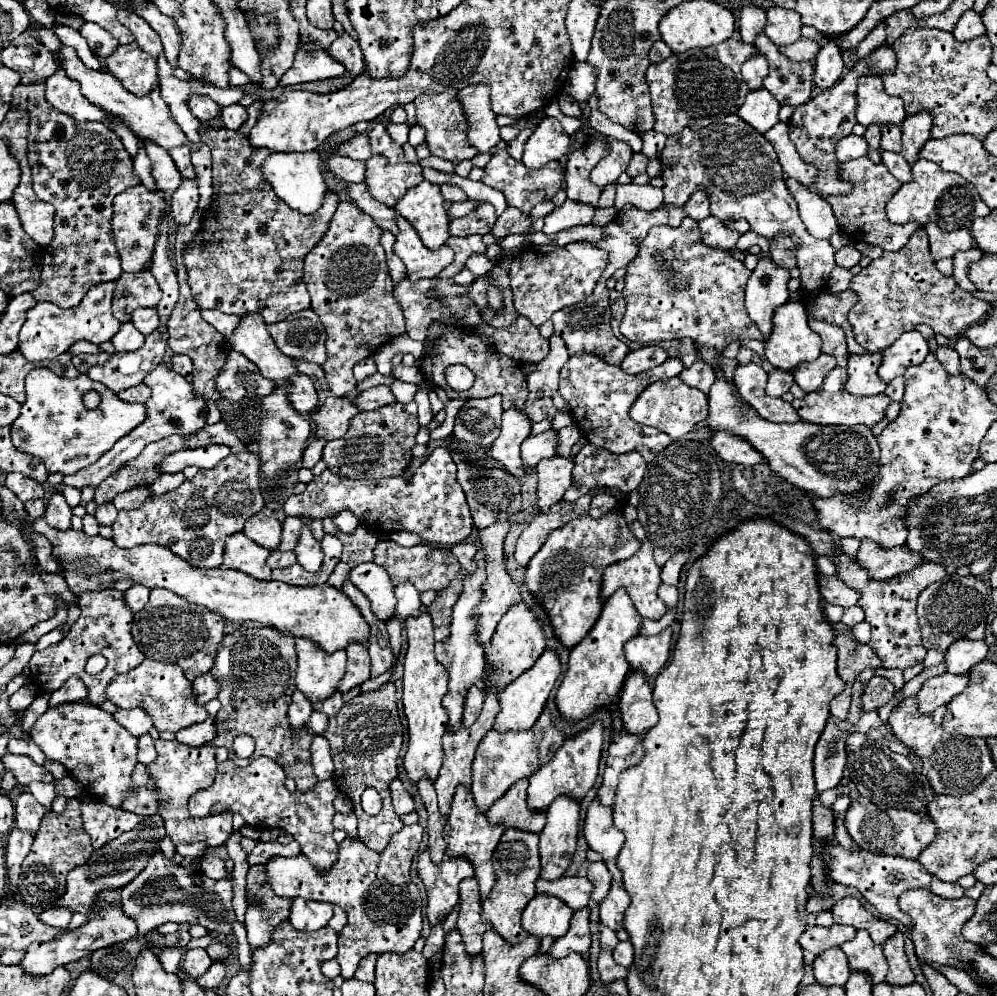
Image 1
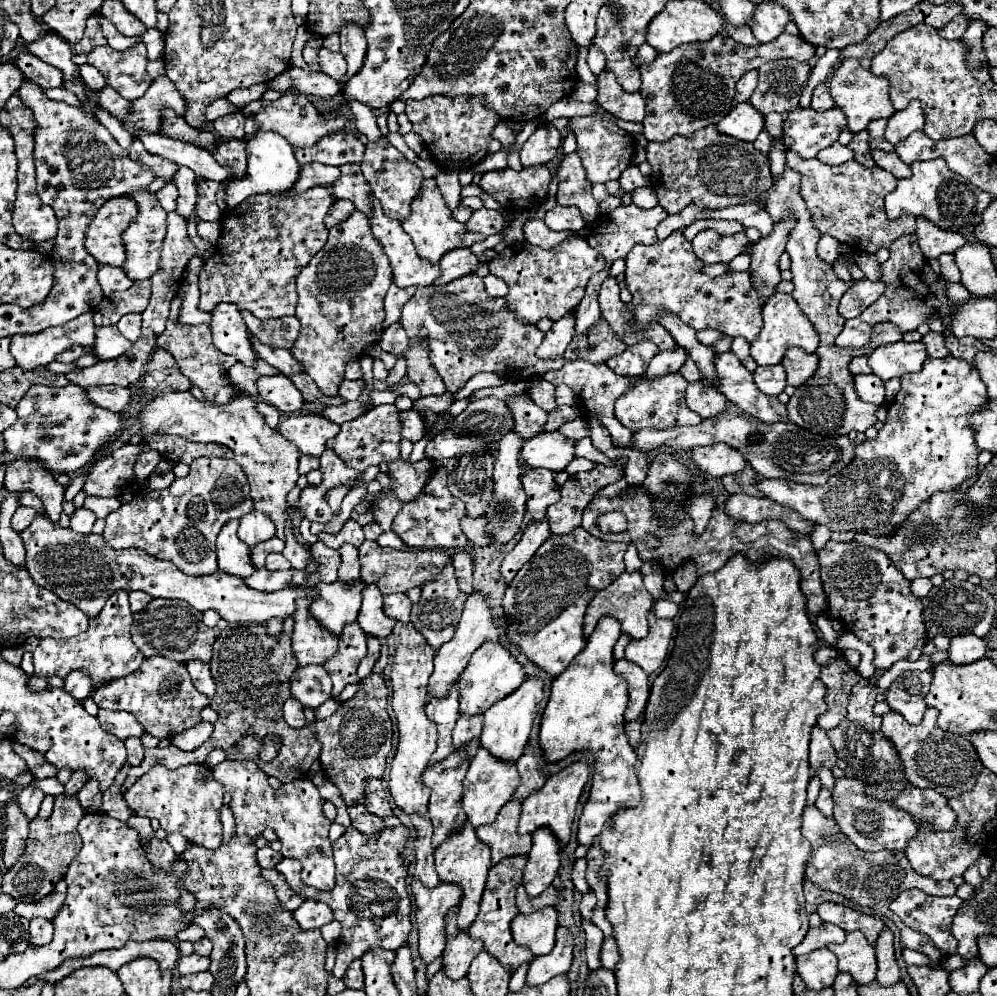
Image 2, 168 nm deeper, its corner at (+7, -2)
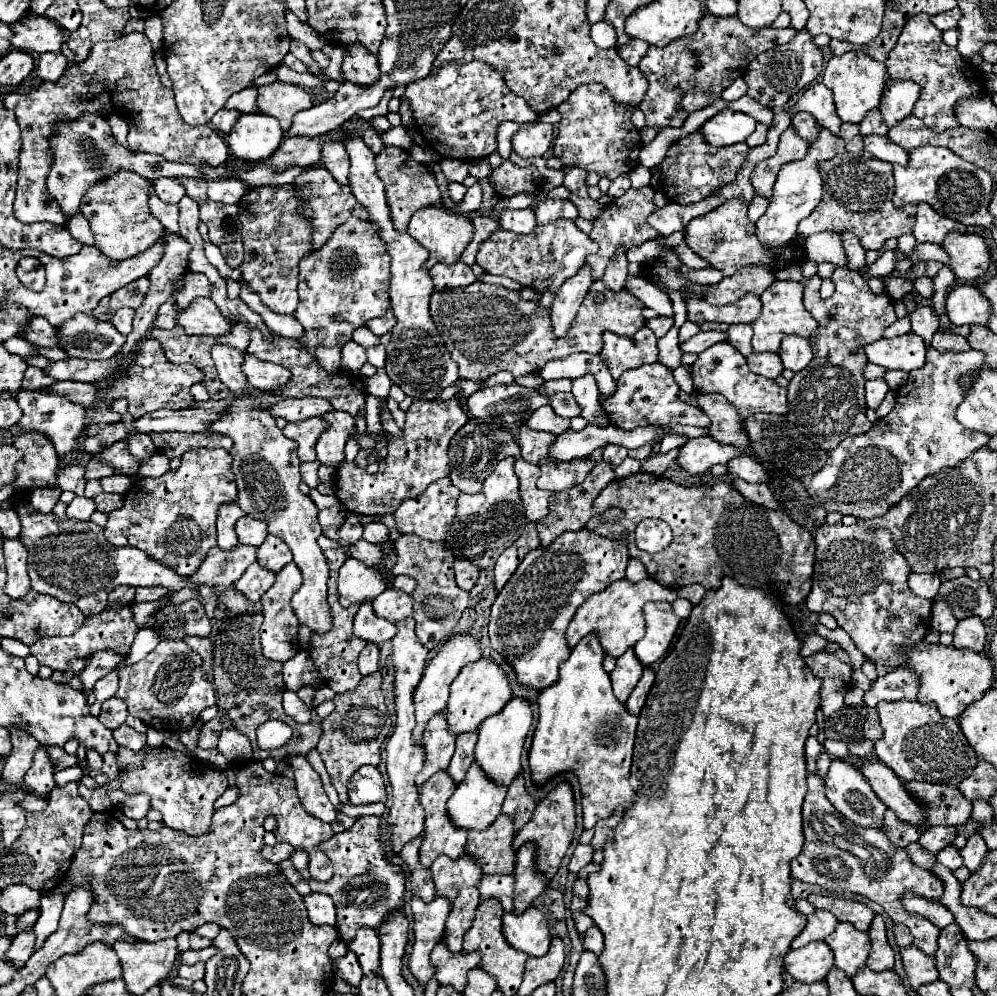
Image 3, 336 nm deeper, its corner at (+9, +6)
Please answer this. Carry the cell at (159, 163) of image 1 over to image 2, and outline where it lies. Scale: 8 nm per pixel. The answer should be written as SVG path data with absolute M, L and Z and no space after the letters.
M166 184L164 188L160 188L156 192L158 200L160 200L160 206L166 210L166 212L172 212L176 210L176 198L178 198L178 188L174 184Z

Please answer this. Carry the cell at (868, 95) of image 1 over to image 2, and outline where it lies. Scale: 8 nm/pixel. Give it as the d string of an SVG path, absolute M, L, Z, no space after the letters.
M846 58L834 70L834 74L830 78L830 94L832 94L834 102L836 102L836 106L844 112L846 128L850 132L860 132L860 130L864 130L868 126L868 122L872 122L876 118L886 120L896 112L896 108L890 102L888 92L890 92L890 82L886 78L882 78L882 76L872 74L870 70L864 70L860 66L860 62L854 60L854 58Z

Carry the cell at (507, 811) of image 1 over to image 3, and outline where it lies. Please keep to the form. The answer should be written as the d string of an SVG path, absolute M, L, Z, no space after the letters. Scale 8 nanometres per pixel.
M500 814L496 822L492 822L486 830L468 832L466 852L480 860L484 874L512 874L514 864L516 864L516 850L512 846L512 840L514 840L514 820L510 820L510 816L506 814Z

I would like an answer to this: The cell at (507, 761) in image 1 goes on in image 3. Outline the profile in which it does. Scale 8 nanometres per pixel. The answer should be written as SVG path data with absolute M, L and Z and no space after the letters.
M472 762L466 778L448 800L448 814L460 828L484 830L498 818L506 792L508 786L482 774L478 762Z

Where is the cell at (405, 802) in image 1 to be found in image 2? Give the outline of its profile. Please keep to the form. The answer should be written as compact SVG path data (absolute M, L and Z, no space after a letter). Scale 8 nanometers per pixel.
M370 778L370 780L366 782L366 792L364 792L364 796L366 796L364 806L366 806L366 810L368 810L370 814L382 816L382 818L388 818L388 816L394 814L392 808L390 808L388 794L386 794L386 790L384 790L384 786L382 786L382 780Z

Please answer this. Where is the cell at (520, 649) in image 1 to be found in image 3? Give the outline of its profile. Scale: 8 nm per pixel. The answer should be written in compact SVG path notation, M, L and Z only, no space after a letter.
M480 658L472 664L466 664L450 686L450 700L448 700L448 708L446 708L448 726L454 734L478 730L482 720L500 712L502 706L510 698L512 698L512 688L510 688L506 672L502 670L502 666L498 662L494 662L492 658Z

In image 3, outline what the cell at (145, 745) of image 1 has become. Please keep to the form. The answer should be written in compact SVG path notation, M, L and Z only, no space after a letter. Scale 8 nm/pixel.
M122 724L120 728L114 730L114 740L118 742L118 746L130 748L134 752L140 752L146 746L146 734L132 730L128 724Z

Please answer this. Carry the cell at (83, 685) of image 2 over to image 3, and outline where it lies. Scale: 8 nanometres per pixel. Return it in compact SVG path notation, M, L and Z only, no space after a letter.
M110 650L92 654L92 656L88 658L84 670L78 674L84 690L86 690L86 692L92 690L94 684L96 684L96 680L100 680L102 676L106 676L106 674L108 674L116 664L120 664L120 662L122 662L122 656L120 656L120 654L114 654L114 652L110 652Z

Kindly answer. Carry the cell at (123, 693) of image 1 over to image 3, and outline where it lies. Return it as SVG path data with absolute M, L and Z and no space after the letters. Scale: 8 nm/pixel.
M162 640L144 660L124 668L120 672L116 698L126 702L130 716L164 732L180 732L192 726L204 708L216 704L214 686L200 670L200 656L194 654L186 642L174 640Z

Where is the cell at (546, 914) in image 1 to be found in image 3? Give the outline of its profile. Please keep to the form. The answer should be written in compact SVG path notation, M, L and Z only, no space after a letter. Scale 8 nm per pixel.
M530 906L522 914L504 914L502 930L506 940L528 956L544 956L550 948L550 932L544 914Z

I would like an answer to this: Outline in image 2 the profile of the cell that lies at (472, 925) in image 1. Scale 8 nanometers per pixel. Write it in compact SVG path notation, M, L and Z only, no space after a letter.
M450 908L450 914L446 916L446 948L442 956L442 970L450 980L464 978L468 974L470 962L482 950L482 942L468 938L466 932L458 932L456 912L458 908Z

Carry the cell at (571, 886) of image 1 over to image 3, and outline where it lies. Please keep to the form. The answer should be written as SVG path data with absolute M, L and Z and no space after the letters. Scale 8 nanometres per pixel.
M482 876L480 880L480 898L498 898L502 902L504 912L514 912L514 876Z

